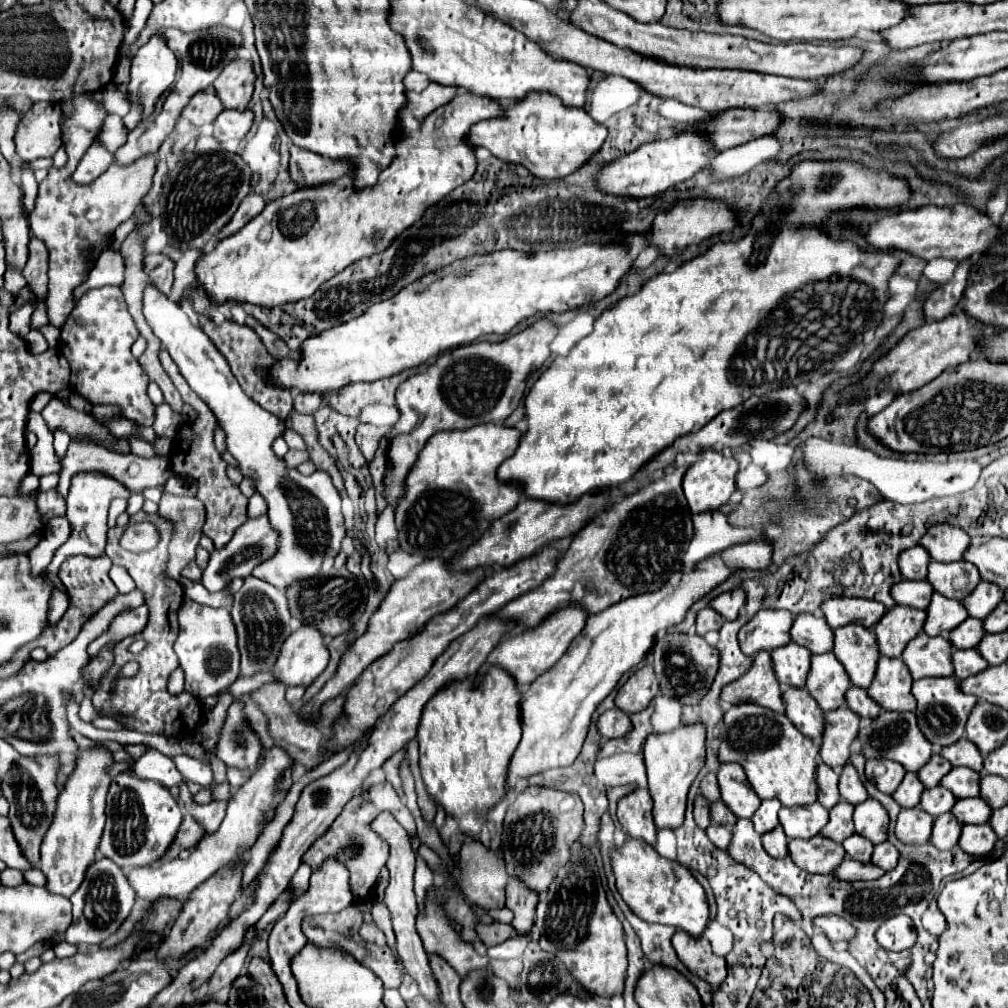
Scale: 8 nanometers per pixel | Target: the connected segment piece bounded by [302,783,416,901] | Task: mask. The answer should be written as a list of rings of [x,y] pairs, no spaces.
[[[380,783],[380,785],[372,785],[372,789],[368,793],[364,793],[362,797],[354,797],[346,803],[344,811],[336,817],[336,821],[330,825],[330,829],[314,841],[314,845],[306,851],[306,855],[302,857],[302,861],[310,863],[312,869],[316,869],[324,859],[336,855],[340,861],[346,863],[346,867],[350,869],[350,885],[352,885],[352,893],[354,893],[354,901],[364,901],[370,897],[370,893],[374,891],[378,873],[382,869],[382,865],[388,859],[388,843],[382,841],[372,829],[370,829],[370,821],[380,813],[380,811],[392,811],[392,815],[396,817],[396,821],[412,835],[416,831],[414,825],[414,817],[410,815],[410,811],[406,809],[406,805],[402,803],[402,799],[398,797],[398,793],[392,789],[390,783]]]

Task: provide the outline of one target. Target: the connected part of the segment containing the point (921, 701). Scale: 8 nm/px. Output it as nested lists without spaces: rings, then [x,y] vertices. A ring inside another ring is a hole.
[[[954,675],[918,679],[912,685],[912,695],[918,701],[916,707],[918,727],[934,747],[948,747],[954,741],[958,741],[964,735],[964,727],[970,711],[978,703],[978,699],[974,699],[972,695],[962,695],[962,691],[958,691],[958,679]]]

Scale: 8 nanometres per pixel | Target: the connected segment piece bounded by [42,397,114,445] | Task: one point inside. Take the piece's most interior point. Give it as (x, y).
(56, 414)

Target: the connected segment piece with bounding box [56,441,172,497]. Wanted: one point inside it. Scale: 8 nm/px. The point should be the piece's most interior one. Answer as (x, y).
(136, 474)

